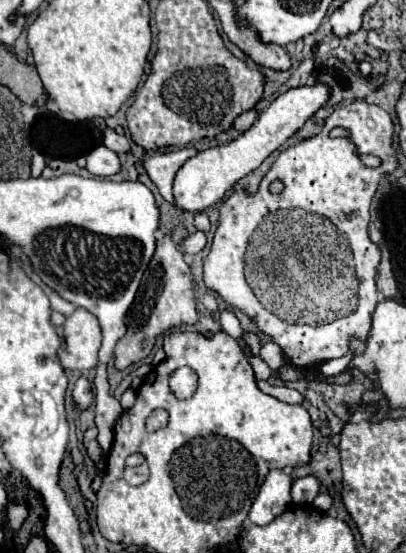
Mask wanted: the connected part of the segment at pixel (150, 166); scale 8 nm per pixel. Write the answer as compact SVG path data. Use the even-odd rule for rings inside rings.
M192 146L182 148L182 150L172 150L172 152L156 152L152 156L142 158L142 166L148 174L148 178L156 184L160 196L168 200L170 204L174 202L172 198L172 180L178 172L178 168L192 156L196 156L198 150Z

